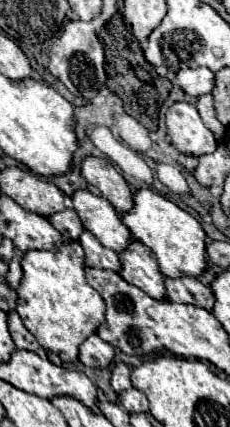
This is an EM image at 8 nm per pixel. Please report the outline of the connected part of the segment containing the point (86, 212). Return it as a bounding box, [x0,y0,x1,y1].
[71,189,131,253]

